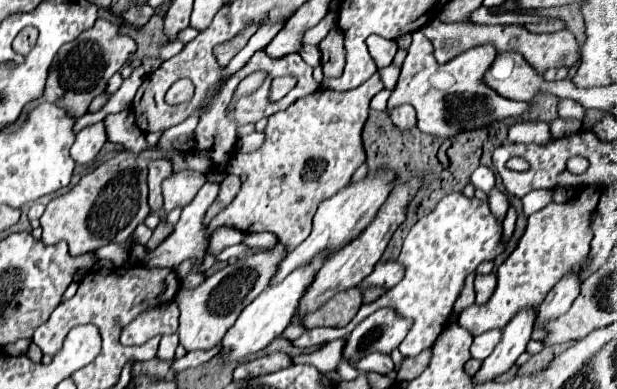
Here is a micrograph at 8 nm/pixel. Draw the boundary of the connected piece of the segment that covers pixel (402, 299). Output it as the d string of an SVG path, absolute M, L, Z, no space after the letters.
M461 192L447 194L441 198L441 202L435 206L435 210L421 220L409 230L403 250L399 254L399 262L407 268L405 278L391 288L385 296L381 296L373 304L363 304L357 316L349 322L345 328L313 328L299 338L295 338L291 344L297 348L311 348L319 346L323 342L331 342L337 338L343 338L345 332L351 332L365 316L375 312L377 308L391 306L397 308L401 316L413 318L413 326L405 340L399 344L399 352L403 356L417 356L421 350L431 348L437 336L443 332L449 314L453 310L453 304L463 288L465 276L473 272L483 260L495 260L503 250L503 224L491 216L489 204L473 198L463 196Z

